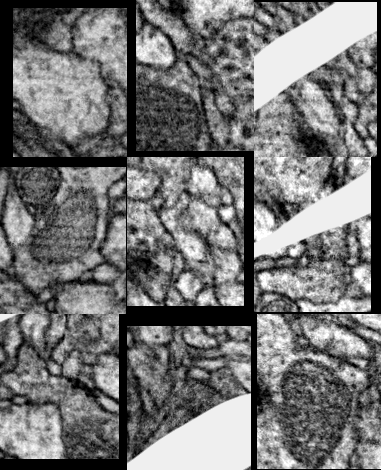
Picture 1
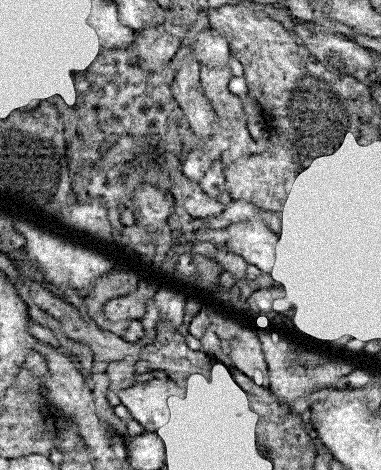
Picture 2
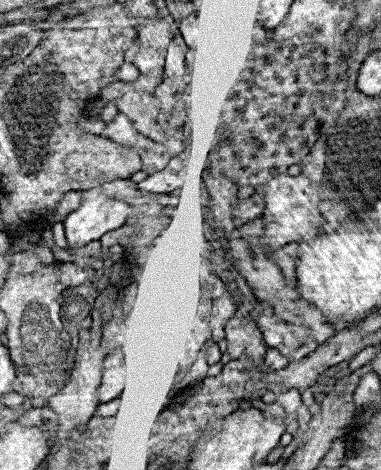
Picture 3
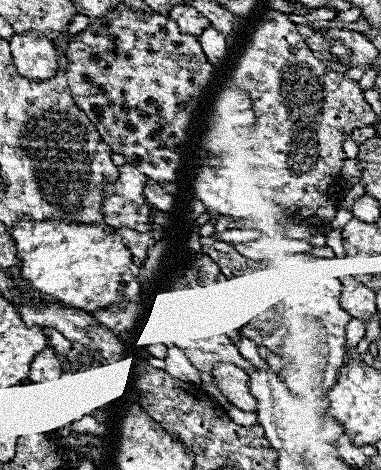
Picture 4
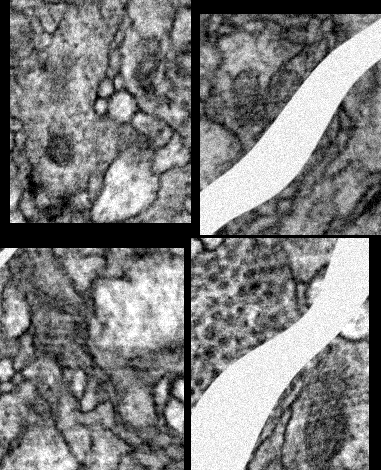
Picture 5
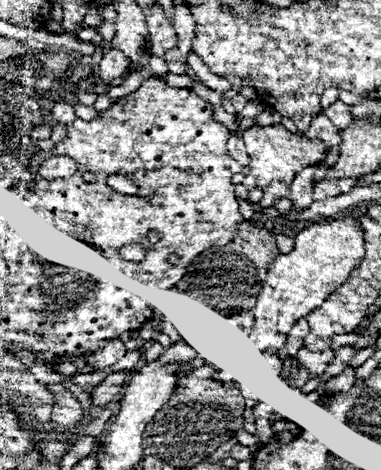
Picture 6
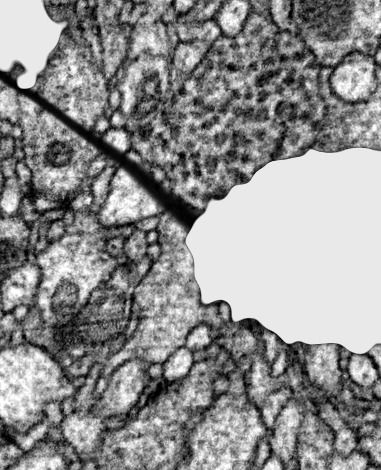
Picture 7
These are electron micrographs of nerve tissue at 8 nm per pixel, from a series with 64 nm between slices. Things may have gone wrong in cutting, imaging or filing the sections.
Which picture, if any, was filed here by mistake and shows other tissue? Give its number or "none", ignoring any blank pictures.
6

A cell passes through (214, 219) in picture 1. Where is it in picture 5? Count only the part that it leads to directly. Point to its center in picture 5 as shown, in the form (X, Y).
(150, 15)

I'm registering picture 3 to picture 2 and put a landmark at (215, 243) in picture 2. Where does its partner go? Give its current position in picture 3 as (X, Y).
(137, 219)

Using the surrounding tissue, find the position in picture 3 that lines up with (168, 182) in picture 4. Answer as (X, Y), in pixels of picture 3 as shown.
(243, 189)

